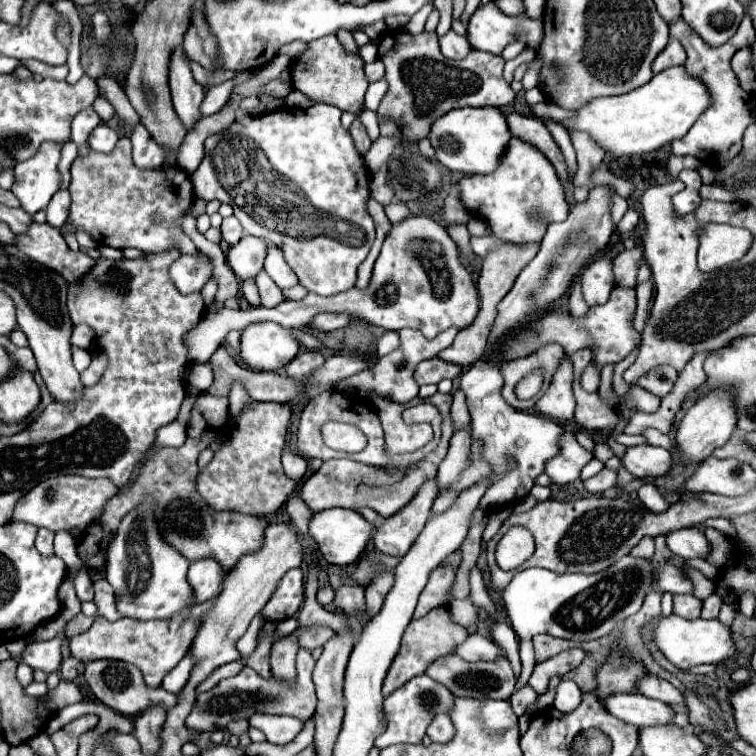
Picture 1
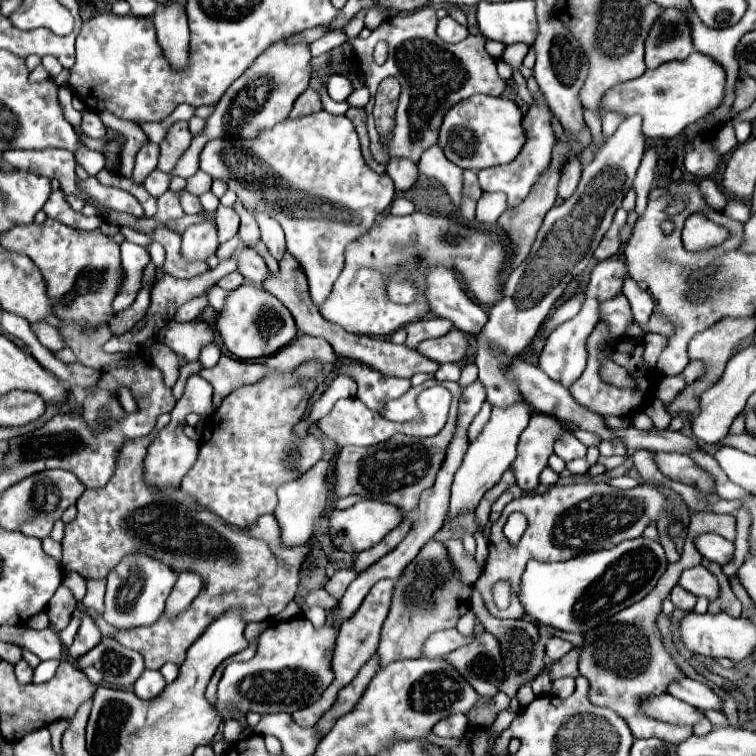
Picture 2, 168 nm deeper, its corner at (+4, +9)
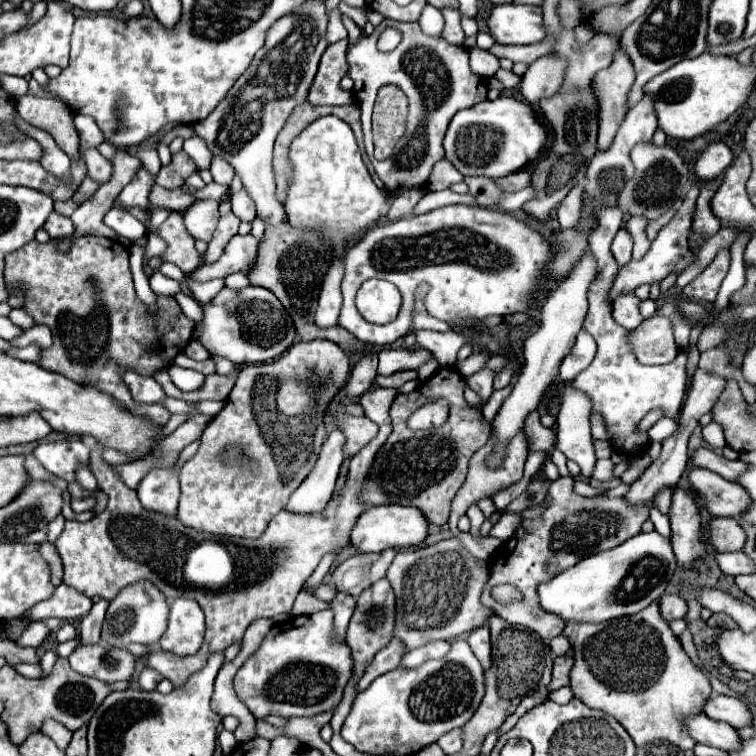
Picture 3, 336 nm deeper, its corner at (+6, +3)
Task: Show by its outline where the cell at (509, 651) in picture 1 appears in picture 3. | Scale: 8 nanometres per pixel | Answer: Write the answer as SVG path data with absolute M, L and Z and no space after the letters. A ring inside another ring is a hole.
M474 504L474 506L470 506L468 508L468 512L466 512L466 516L470 518L470 522L472 522L472 536L480 536L480 526L482 526L482 522L484 522L484 514L482 514L482 510L478 508L478 504Z

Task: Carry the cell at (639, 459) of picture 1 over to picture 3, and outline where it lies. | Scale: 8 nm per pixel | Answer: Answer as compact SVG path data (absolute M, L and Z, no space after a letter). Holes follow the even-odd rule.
M694 468L690 470L690 482L694 490L700 494L702 504L708 508L710 514L714 516L732 516L736 518L746 510L746 506L752 504L750 494L746 494L746 488L738 486L736 482L724 480L722 476L704 470L704 468Z

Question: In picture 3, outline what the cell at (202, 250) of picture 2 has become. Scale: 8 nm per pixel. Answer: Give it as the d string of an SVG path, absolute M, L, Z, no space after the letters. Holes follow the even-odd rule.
M196 200L186 212L184 212L184 224L186 230L196 240L210 242L212 232L216 228L216 222L220 218L218 214L218 200Z

